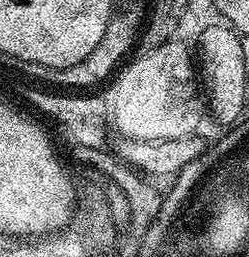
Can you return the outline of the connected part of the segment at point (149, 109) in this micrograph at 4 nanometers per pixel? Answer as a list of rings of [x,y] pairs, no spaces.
[[[166,41],[155,49],[134,54],[112,76],[107,92],[108,118],[114,128],[117,126],[121,137],[163,141],[171,137],[187,137],[198,130],[201,111],[203,115],[203,95],[199,90],[195,59],[191,51],[190,55],[183,44]]]

